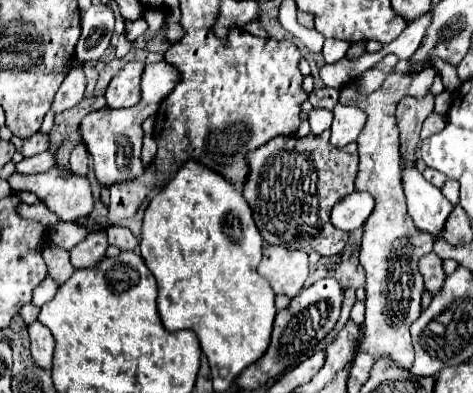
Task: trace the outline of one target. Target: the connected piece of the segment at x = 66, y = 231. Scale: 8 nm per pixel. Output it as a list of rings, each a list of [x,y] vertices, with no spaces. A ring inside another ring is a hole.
[[[59,222],[55,228],[49,230],[49,238],[65,250],[71,250],[75,244],[83,242],[89,234],[91,234],[91,230],[83,224],[77,224],[77,222],[69,222],[69,224]]]

